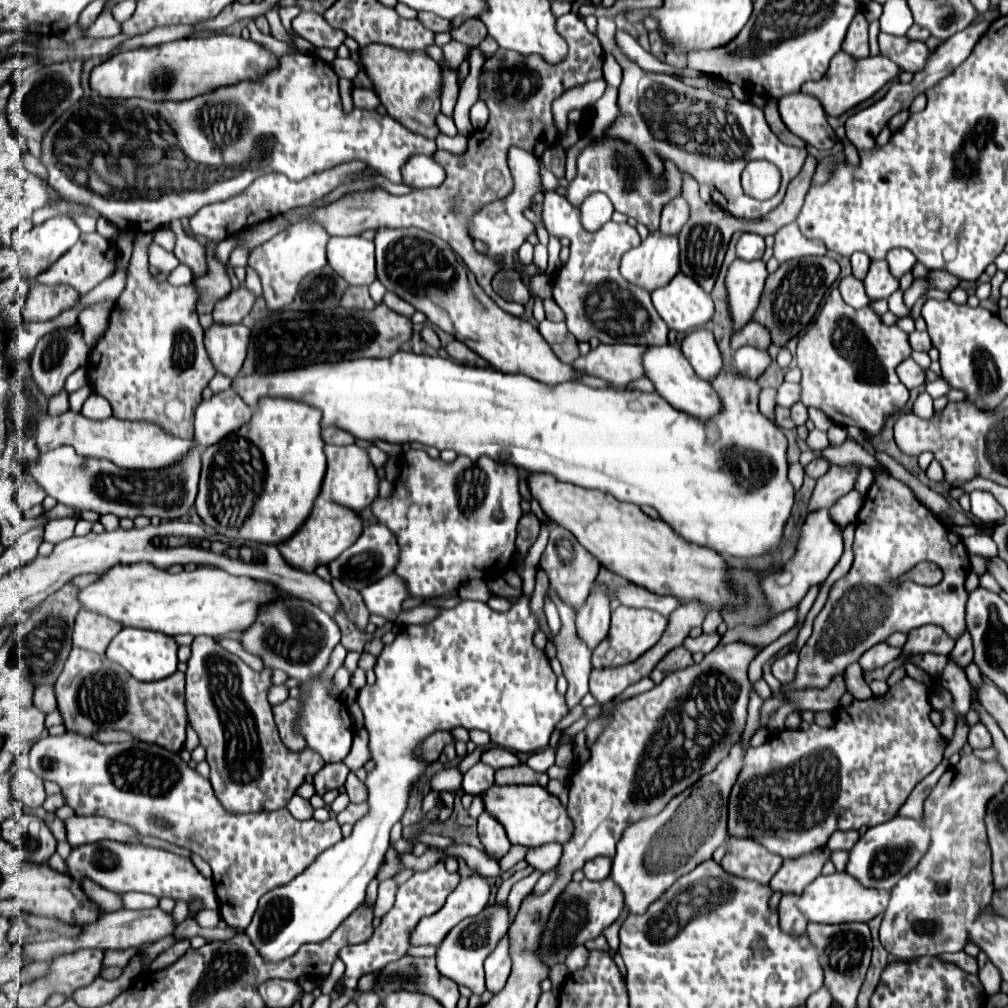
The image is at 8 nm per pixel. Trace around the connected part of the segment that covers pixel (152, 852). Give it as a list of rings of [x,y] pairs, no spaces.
[[[100,840],[84,846],[72,848],[70,858],[66,860],[70,876],[74,880],[80,880],[82,876],[92,878],[102,888],[112,890],[116,894],[120,892],[146,892],[156,898],[174,898],[174,900],[190,900],[194,896],[206,900],[206,908],[218,908],[216,892],[212,880],[204,878],[198,868],[192,864],[190,858],[178,856],[174,852],[142,846],[142,844],[122,844],[122,842],[110,842]]]

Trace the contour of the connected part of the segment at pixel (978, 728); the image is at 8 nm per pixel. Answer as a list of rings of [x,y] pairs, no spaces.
[[[976,724],[976,726],[970,728],[968,744],[972,748],[990,748],[990,742],[992,742],[992,738],[988,736],[988,730],[982,724]]]

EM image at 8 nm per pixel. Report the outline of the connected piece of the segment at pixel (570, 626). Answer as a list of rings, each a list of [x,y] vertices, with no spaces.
[[[552,596],[552,600],[558,606],[562,618],[562,630],[554,638],[554,644],[558,646],[558,660],[568,680],[566,704],[568,708],[574,708],[588,694],[588,676],[592,668],[590,652],[588,648],[584,648],[584,644],[580,644],[580,640],[576,640],[574,612],[558,596]]]

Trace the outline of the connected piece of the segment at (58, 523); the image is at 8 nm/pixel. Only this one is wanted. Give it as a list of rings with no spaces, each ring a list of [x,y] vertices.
[[[74,510],[72,518],[60,518],[60,520],[50,520],[46,524],[46,532],[44,532],[44,540],[58,544],[64,538],[70,538],[74,532],[76,522],[80,520],[80,510]]]

